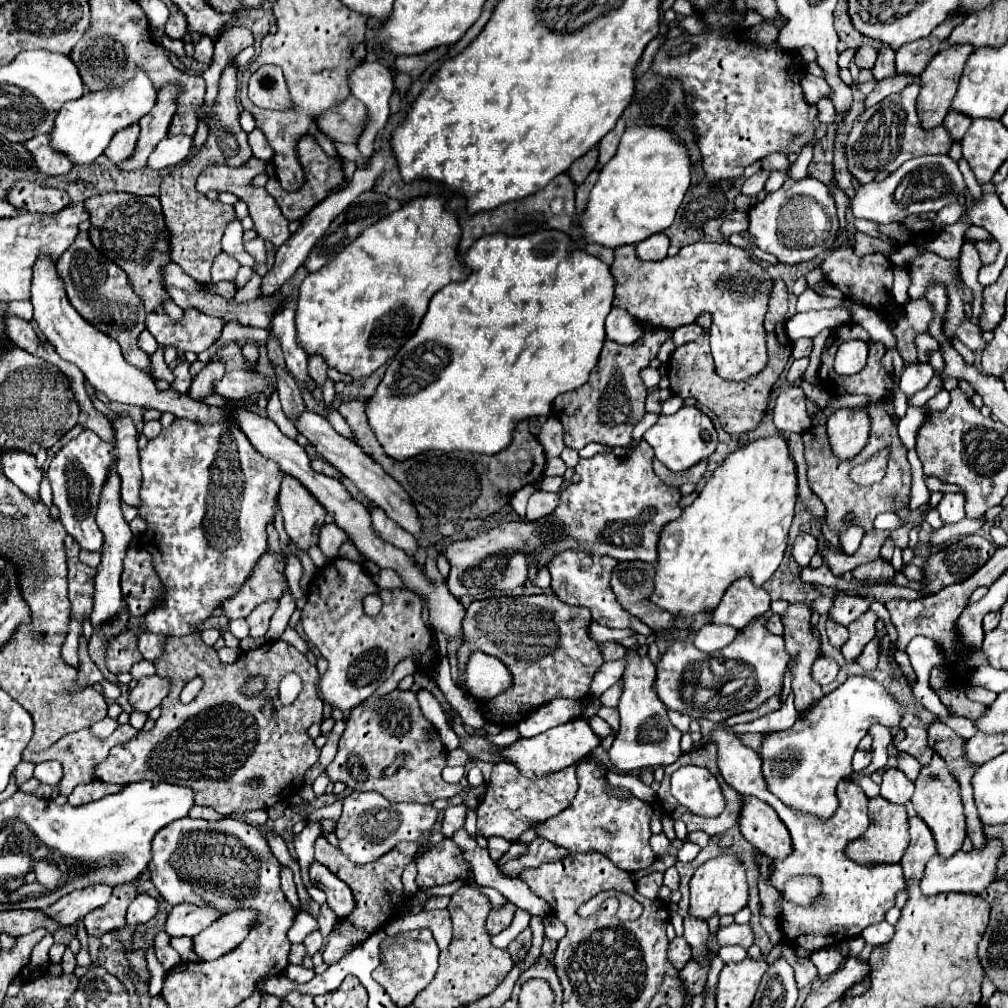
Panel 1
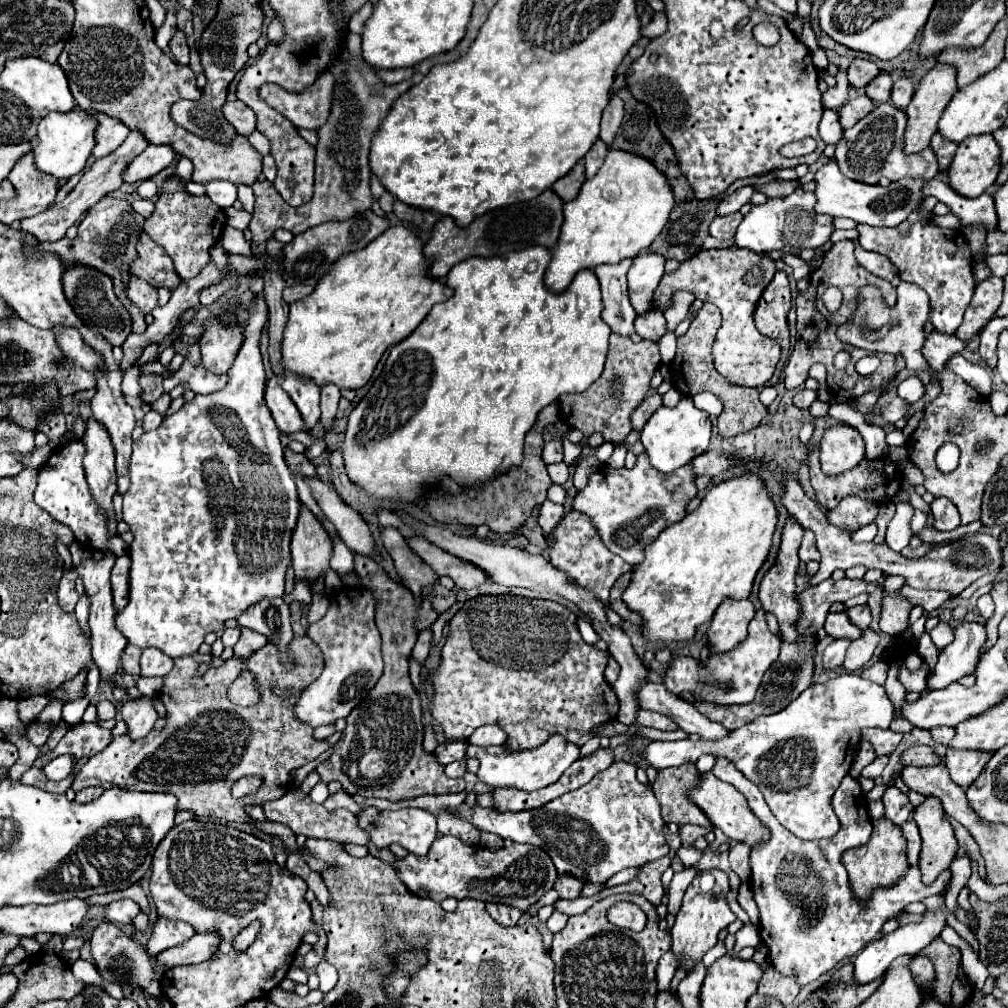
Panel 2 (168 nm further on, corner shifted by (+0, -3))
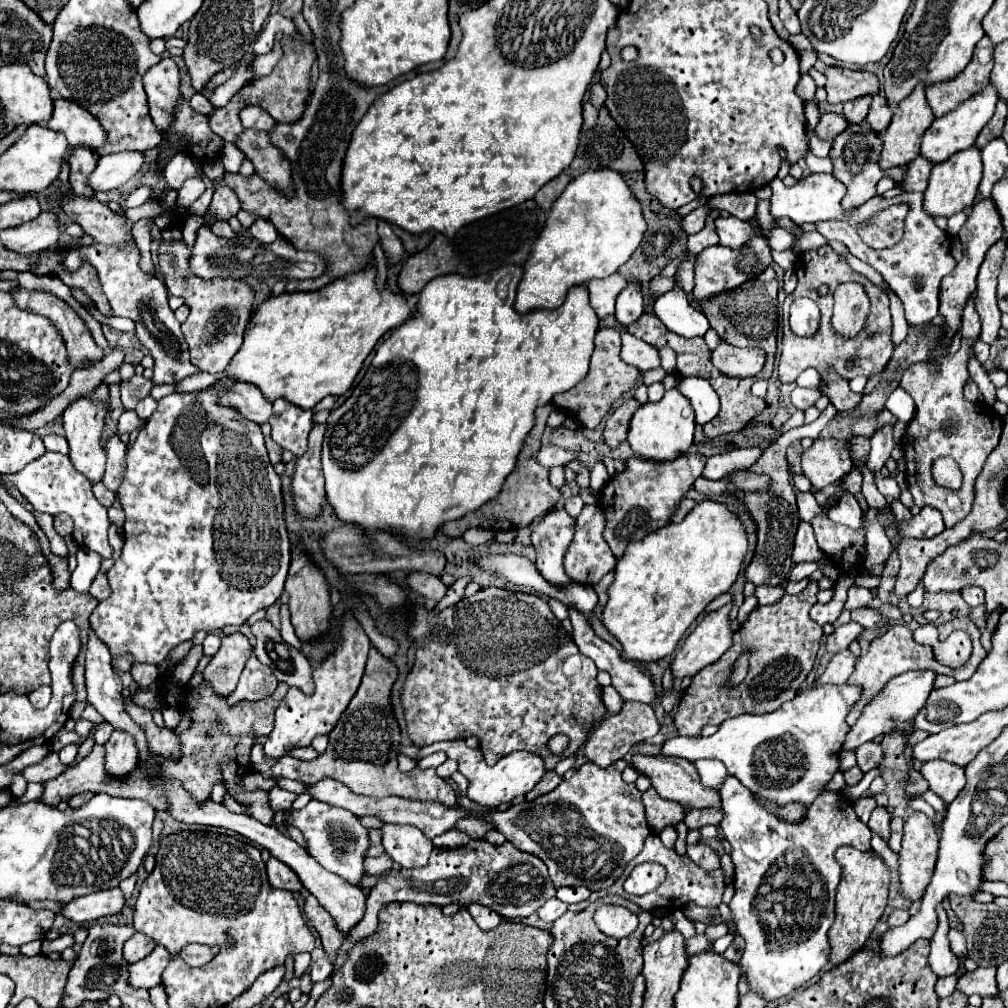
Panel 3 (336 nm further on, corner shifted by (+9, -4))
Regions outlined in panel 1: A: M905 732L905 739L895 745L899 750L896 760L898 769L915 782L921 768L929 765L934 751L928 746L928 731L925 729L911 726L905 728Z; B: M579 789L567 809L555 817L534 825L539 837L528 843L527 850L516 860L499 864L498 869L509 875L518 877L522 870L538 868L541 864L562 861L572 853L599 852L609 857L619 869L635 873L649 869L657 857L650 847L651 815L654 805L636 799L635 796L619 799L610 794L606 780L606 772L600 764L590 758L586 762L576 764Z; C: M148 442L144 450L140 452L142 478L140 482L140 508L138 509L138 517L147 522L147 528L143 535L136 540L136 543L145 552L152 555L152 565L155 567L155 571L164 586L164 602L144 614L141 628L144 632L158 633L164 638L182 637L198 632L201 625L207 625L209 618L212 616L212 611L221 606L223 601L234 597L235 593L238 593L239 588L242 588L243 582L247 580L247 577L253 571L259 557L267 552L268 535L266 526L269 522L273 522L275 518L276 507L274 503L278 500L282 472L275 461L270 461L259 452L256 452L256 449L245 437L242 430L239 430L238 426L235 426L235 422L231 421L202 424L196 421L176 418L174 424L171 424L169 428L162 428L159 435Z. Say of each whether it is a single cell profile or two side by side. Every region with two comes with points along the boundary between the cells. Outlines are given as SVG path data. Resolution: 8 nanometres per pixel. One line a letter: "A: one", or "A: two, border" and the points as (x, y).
A: two, border (899, 751), (904, 750), (910, 753), (922, 766)
B: two, border (539, 836), (563, 846), (570, 853)
C: one

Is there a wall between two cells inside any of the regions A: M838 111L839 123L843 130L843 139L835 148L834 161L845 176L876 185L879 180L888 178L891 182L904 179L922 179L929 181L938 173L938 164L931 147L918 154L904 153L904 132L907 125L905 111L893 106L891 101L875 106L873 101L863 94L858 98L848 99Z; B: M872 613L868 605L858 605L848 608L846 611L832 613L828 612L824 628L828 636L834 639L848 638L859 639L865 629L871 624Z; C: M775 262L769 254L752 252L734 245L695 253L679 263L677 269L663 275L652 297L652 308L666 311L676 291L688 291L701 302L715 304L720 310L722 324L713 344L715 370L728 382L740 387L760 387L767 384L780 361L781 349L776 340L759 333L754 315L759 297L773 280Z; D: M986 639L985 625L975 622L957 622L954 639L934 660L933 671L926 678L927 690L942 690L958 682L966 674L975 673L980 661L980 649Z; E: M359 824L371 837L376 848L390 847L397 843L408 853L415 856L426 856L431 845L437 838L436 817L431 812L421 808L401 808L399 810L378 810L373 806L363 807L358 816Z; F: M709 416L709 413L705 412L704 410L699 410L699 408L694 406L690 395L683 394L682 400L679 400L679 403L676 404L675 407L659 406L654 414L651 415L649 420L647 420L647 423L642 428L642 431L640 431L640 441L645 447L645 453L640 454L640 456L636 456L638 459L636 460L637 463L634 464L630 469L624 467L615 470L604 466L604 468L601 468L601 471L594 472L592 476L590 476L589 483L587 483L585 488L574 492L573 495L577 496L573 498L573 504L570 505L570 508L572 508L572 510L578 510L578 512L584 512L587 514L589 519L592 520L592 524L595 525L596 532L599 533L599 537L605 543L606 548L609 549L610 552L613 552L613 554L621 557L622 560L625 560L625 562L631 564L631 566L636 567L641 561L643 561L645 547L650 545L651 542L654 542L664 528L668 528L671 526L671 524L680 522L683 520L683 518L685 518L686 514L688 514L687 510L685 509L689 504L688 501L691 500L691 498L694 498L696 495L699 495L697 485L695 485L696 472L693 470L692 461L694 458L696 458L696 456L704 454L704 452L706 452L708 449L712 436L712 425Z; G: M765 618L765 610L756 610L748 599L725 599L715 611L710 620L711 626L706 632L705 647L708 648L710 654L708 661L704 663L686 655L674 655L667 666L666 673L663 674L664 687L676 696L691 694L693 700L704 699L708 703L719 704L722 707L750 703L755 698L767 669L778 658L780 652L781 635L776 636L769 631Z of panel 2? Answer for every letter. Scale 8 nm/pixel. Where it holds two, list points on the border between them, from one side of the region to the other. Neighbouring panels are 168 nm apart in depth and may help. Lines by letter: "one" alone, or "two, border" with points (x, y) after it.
A: two, border (875, 108), (859, 119), (843, 131)
B: two, border (846, 611), (845, 614), (848, 618), (864, 630)
C: one
D: one
E: one
F: two, border (645, 452), (649, 462), (656, 469), (664, 472), (670, 472), (677, 467), (691, 463)
G: two, border (756, 610), (747, 624), (746, 637), (734, 649), (710, 656)

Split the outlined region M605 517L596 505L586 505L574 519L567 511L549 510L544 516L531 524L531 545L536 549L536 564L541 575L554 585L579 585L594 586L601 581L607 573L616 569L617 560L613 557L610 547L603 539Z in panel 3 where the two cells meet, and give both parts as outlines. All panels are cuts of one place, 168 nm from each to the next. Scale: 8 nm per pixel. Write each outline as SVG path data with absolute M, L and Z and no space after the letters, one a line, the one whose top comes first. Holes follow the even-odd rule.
M586 505L575 519L573 538L563 557L563 566L566 575L572 583L579 585L594 586L601 581L607 573L616 569L617 560L613 557L610 547L603 539L603 529L605 526L605 517L603 512L596 505Z
M549 510L531 524L531 545L536 549L536 564L541 575L554 585L571 584L563 566L563 557L573 538L575 519L567 511Z

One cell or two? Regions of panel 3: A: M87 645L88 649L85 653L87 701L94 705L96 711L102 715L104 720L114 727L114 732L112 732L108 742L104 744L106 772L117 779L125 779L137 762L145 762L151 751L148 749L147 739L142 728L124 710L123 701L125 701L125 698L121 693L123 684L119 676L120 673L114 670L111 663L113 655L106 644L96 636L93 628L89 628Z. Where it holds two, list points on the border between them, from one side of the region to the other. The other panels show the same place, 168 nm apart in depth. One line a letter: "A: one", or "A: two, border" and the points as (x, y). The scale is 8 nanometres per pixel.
A: two, border (114, 728), (121, 728), (134, 738), (139, 761)

